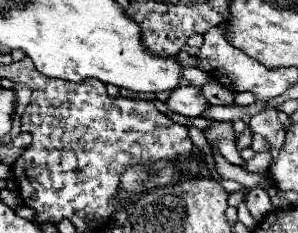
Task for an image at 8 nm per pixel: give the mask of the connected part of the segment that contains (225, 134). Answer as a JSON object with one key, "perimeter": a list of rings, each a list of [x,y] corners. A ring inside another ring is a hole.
{"perimeter":[[[214,123],[208,131],[204,131],[210,147],[218,149],[222,153],[222,157],[232,163],[232,165],[244,165],[244,159],[240,157],[238,149],[236,149],[236,137],[234,137],[234,129],[232,123]]]}

